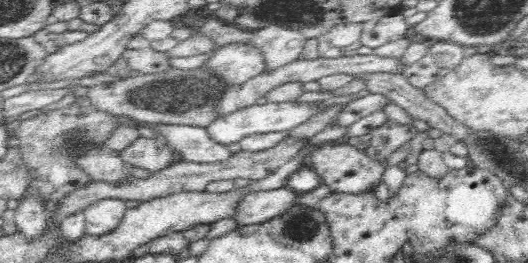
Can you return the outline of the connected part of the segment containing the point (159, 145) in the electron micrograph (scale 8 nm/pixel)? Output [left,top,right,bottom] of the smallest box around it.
[119,137,174,173]

